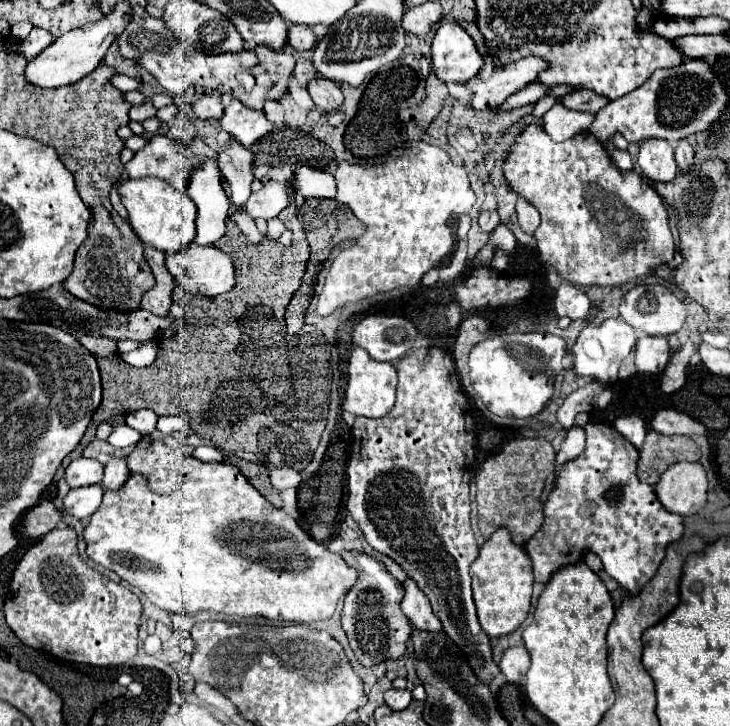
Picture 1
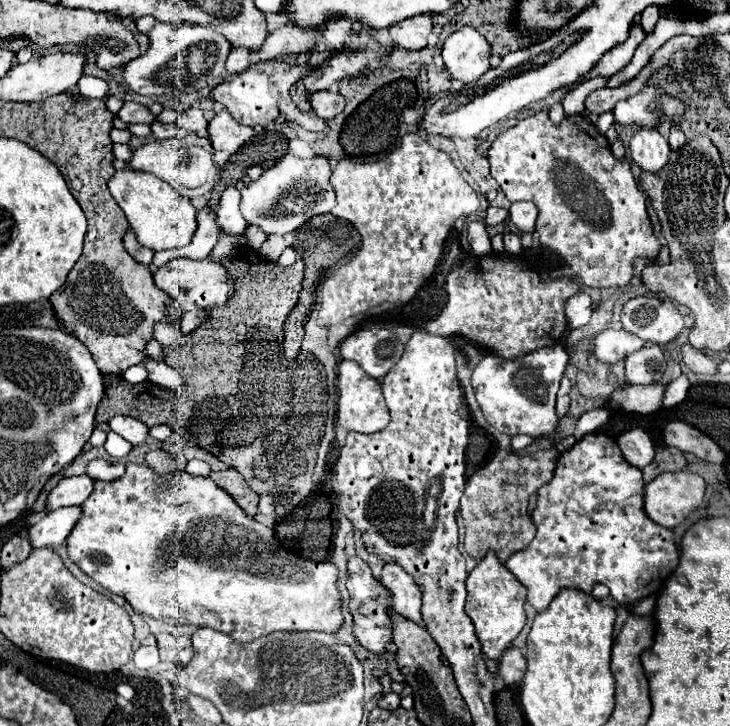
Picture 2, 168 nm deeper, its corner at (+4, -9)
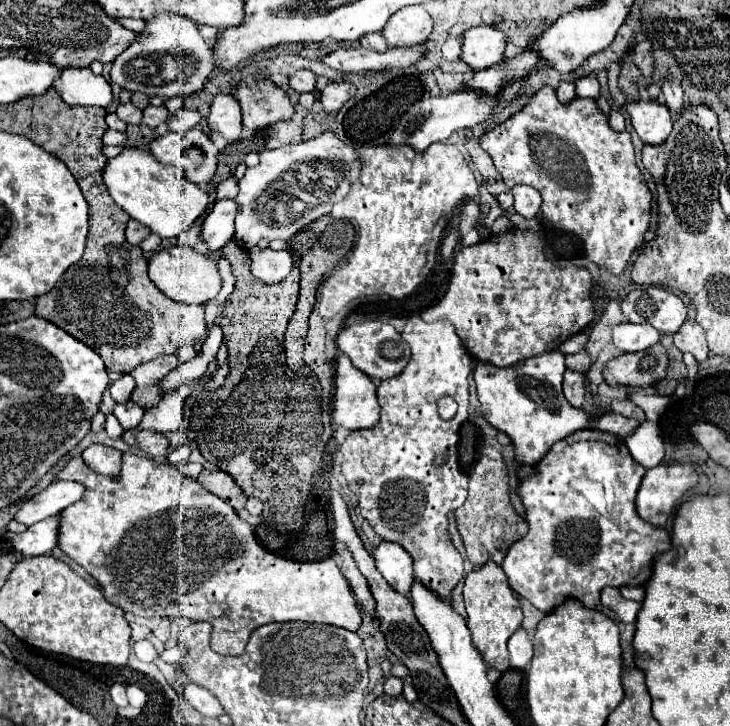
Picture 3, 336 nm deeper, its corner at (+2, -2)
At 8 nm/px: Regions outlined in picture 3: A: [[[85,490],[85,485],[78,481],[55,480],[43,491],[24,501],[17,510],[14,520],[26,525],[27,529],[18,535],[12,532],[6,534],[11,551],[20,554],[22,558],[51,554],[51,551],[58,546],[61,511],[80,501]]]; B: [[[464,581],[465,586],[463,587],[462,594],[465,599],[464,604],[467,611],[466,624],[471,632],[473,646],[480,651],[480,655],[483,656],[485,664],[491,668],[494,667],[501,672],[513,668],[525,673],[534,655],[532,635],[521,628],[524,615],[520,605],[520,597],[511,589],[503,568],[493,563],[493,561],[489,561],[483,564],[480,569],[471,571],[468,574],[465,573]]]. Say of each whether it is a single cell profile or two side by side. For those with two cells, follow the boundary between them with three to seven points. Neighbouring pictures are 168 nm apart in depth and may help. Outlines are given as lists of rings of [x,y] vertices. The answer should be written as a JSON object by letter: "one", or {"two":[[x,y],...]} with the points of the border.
{"A":{"two":[[59,514],[55,513],[46,516],[27,528]]},"B":{"two":[[520,628],[507,640],[510,667]]}}

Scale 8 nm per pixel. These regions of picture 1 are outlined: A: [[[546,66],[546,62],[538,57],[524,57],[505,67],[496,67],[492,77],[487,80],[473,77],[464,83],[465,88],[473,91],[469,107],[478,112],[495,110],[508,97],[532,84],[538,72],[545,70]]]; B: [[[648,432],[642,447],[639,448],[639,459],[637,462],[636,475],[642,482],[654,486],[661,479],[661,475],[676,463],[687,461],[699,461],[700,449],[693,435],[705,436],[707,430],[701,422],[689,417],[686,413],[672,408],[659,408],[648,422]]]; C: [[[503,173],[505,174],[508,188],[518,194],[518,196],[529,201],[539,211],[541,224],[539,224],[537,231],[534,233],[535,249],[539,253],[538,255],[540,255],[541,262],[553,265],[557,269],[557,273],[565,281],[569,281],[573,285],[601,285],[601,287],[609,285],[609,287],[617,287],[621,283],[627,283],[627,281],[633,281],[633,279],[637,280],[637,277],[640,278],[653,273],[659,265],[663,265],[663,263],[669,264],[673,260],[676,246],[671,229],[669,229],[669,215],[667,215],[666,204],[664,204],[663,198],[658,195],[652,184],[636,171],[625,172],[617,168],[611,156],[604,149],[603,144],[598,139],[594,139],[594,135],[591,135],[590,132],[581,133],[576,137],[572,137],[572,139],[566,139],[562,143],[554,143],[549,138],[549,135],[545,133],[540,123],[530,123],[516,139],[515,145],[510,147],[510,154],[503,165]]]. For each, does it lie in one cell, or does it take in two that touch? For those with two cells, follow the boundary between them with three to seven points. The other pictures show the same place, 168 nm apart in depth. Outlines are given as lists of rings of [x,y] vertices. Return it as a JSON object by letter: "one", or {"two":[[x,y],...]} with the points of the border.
{"A":"one","B":{"two":[[649,429],[667,435],[691,436]]},"C":"one"}

